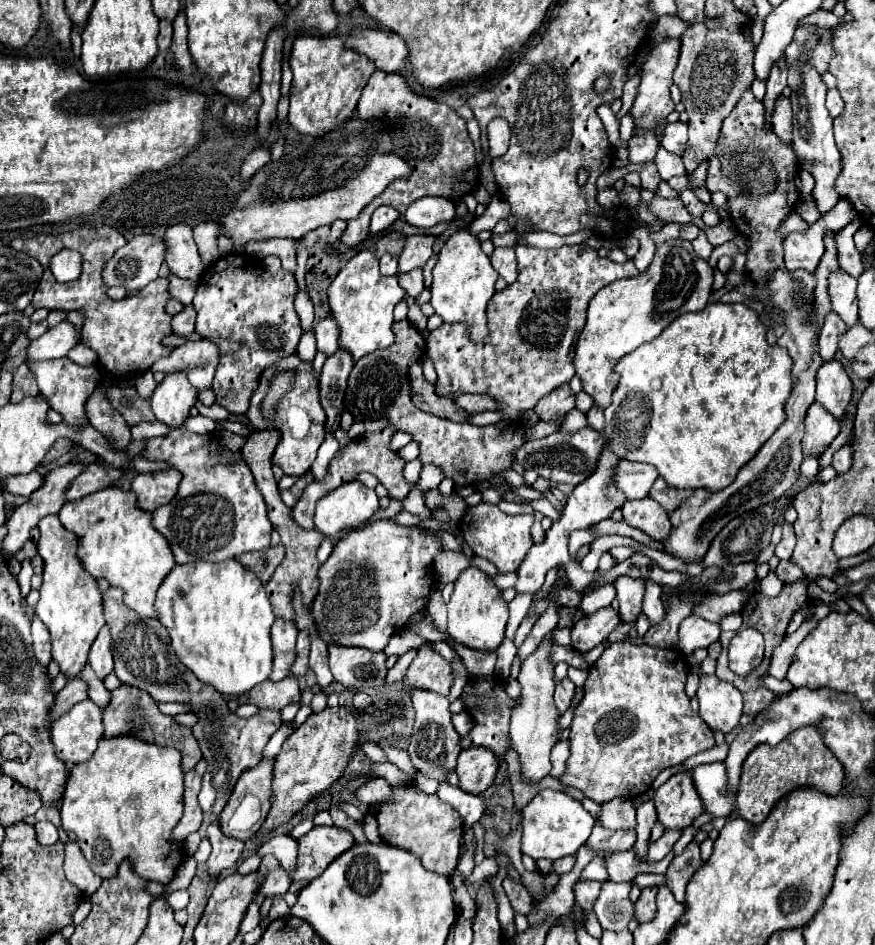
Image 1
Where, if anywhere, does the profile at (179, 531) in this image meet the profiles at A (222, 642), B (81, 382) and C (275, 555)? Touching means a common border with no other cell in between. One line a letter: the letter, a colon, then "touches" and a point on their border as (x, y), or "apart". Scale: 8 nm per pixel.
A: touches (206, 561)
B: apart
C: touches (251, 550)

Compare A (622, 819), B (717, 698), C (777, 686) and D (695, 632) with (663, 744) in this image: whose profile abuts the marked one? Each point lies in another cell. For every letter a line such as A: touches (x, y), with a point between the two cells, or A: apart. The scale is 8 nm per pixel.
A: touches (617, 797)
B: touches (705, 723)
C: apart
D: touches (680, 652)

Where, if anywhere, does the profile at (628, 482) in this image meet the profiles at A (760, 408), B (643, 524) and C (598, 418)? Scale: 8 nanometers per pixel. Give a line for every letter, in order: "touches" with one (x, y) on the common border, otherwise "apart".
A: touches (641, 463)
B: touches (637, 499)
C: apart

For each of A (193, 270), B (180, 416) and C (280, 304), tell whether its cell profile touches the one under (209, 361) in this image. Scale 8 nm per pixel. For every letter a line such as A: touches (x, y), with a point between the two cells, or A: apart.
A: apart
B: touches (184, 377)
C: touches (218, 358)

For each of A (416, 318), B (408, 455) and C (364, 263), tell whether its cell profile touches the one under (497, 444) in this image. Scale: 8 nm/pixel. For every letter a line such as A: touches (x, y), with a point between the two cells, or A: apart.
A: touches (413, 325)
B: touches (419, 446)
C: touches (381, 349)

